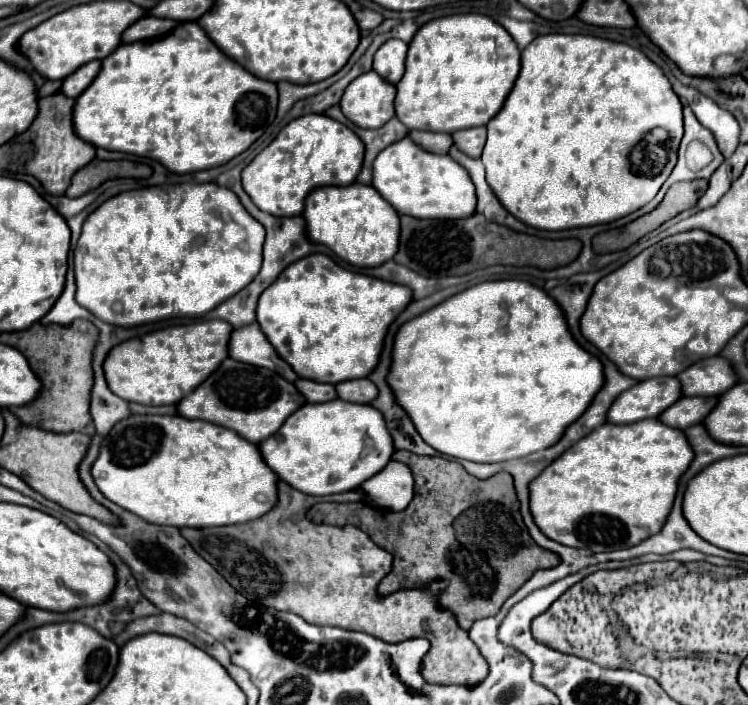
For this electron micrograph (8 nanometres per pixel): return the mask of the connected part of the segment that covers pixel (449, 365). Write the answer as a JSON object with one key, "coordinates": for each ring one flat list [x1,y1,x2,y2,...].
{"coordinates":[[522,279,484,281,478,285,472,285,466,291,432,307,430,311,406,321,396,333,392,359,394,359,394,363,392,363,388,381,392,385,396,401,410,413,422,439,444,455,450,455,456,459,466,459,466,461,476,461,476,463,512,461,512,459,520,459,530,453,536,453,536,451,556,445,562,439,566,427,572,425,578,419,578,415,582,415,588,409,588,403,592,403,592,397,600,391,600,385,604,385,604,371,600,369,598,357,584,351,576,343,576,339,572,339,572,333,568,333,568,323,564,321,564,313,560,313,560,305,556,305,556,301,552,301,552,297,548,297,548,293,544,289,540,289,528,281,522,281]]}

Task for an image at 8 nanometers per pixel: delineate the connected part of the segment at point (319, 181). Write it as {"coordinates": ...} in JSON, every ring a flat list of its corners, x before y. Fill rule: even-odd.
{"coordinates":[[310,113,290,121,278,137,260,151,242,171,244,191,252,197,258,209,276,217,294,217,304,209,304,197,320,185,354,183,364,161,362,139,340,121]]}

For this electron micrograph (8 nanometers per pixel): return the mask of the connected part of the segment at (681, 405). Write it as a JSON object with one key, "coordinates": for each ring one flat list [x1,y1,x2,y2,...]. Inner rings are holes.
{"coordinates":[[682,397,670,409,666,409,658,419,676,429,688,429,702,423,706,415,716,407,718,397]]}

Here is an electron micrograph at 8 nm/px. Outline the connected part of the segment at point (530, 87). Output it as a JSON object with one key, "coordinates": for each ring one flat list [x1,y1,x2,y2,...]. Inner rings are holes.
{"coordinates":[[550,33,550,35,540,35,528,49,522,51,522,69,520,75,500,109,496,117,488,123,488,141,484,145,482,153,482,163,486,167,486,181,492,187,494,195,498,201,504,205,508,213,512,213,516,219,522,223,534,227,534,229,544,229,544,231,562,231,562,229,574,229,574,227,590,227,590,225,600,225,600,223,610,223,616,221,642,205,646,205,662,183,668,179,676,165,676,151,682,139,682,103,678,95,674,93,668,77,664,71,652,63,640,49,634,49,626,43,616,43,610,39,600,39,592,35,562,35,562,33]]}

